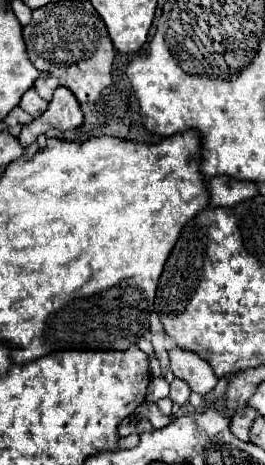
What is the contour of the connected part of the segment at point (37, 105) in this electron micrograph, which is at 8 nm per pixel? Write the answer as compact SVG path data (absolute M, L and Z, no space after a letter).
M31 88L31 90L27 90L27 92L23 94L19 106L21 106L25 112L29 112L33 118L37 118L37 116L41 116L41 114L47 110L49 104Z

